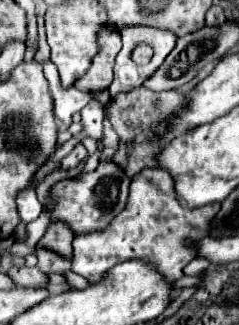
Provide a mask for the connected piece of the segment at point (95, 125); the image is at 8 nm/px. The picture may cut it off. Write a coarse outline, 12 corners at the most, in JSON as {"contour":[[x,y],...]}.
{"contour":[[90,101],[82,109],[84,137],[102,139],[102,105]]}

